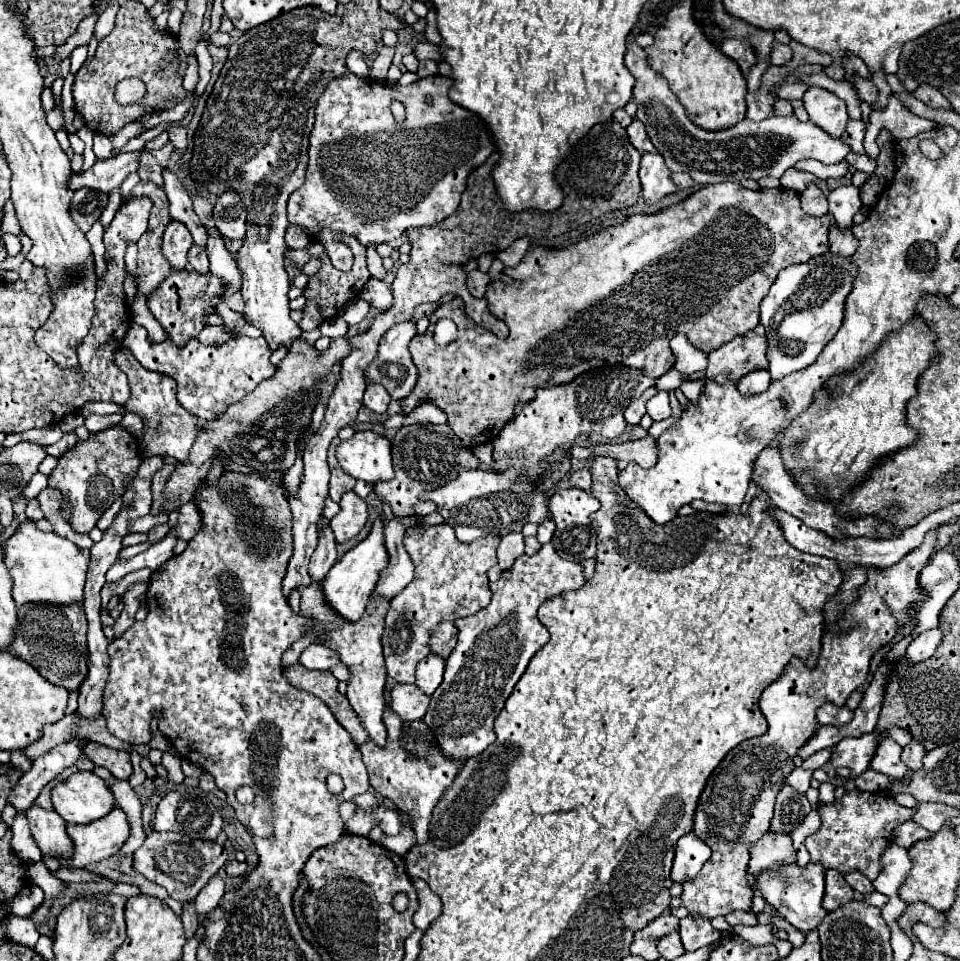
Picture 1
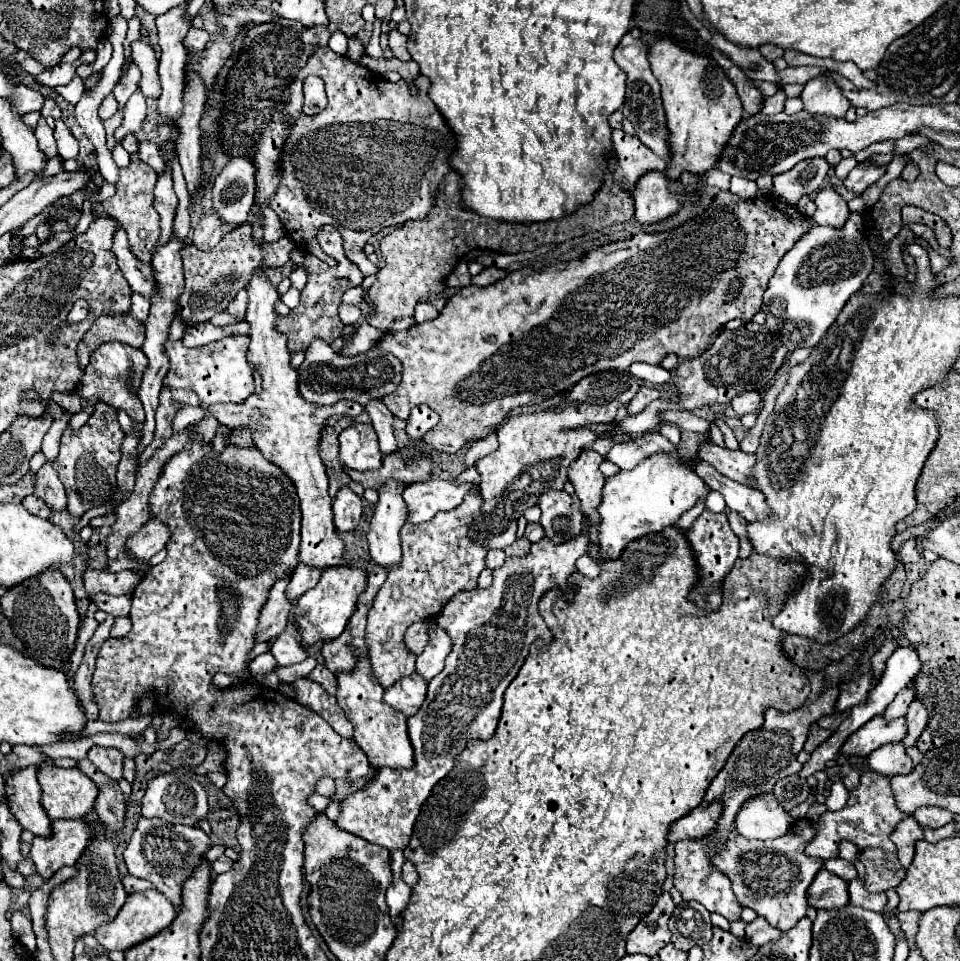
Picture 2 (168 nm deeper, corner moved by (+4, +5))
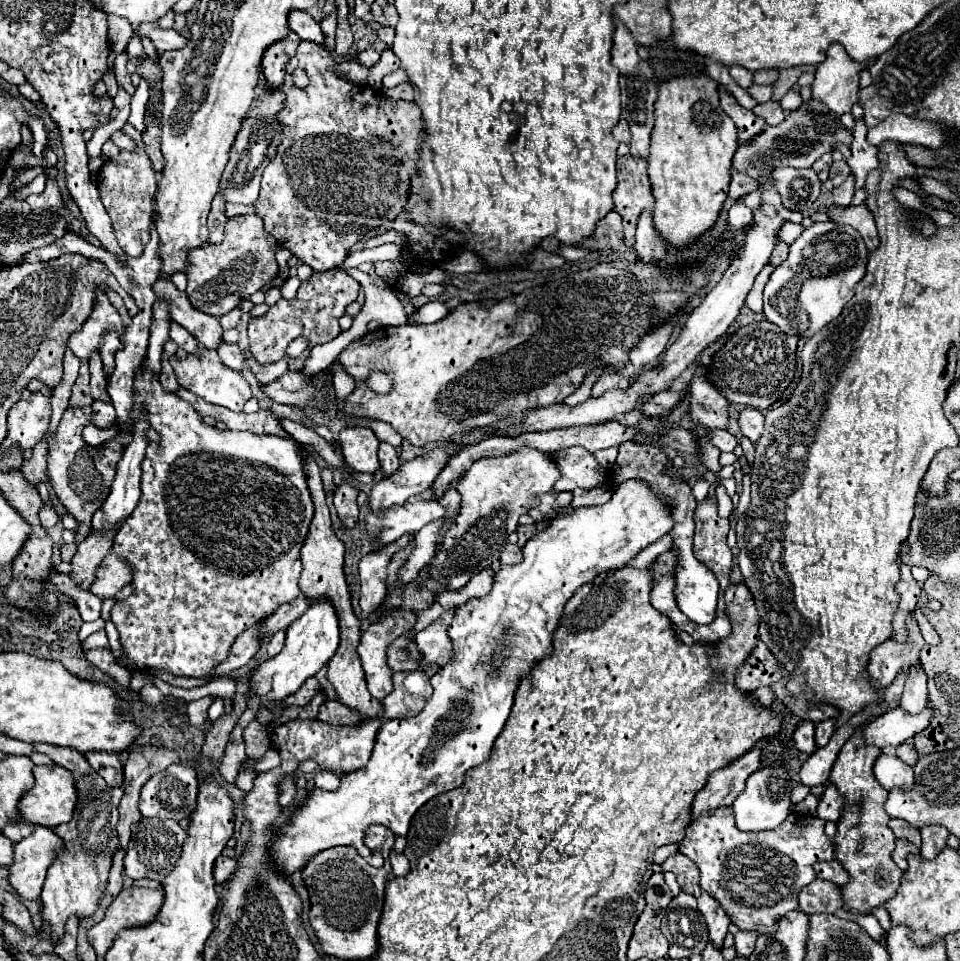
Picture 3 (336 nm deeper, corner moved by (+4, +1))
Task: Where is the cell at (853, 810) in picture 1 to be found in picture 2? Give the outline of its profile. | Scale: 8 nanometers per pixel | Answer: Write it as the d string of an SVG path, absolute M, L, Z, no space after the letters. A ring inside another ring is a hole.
M865 770L861 774L861 784L849 792L849 800L845 808L837 812L825 812L819 818L819 830L817 836L811 840L811 844L805 848L809 856L819 856L823 860L839 856L837 844L841 840L851 840L857 848L881 848L885 852L895 852L895 844L889 840L889 834L895 830L895 826L905 820L905 812L899 812L893 800L893 792L889 786L889 778L881 776L873 770Z

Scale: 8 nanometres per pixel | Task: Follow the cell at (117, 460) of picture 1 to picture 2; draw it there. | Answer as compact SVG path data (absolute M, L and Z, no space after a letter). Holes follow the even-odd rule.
M97 404L95 412L79 430L65 428L61 436L59 456L55 460L55 470L65 486L67 510L71 516L81 518L89 508L101 506L115 494L115 472L121 458L123 430L117 422L117 412L109 404Z

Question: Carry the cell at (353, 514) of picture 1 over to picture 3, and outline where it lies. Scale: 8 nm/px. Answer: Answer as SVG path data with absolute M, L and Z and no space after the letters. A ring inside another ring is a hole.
M341 482L335 490L335 508L343 522L343 528L353 528L357 524L357 516L359 516L357 494L359 494L357 486L347 482Z

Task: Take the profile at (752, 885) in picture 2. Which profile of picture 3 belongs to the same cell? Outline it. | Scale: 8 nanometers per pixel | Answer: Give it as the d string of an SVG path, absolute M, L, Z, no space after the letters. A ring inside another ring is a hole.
M719 808L719 810L715 810L715 812L707 814L707 816L701 816L699 820L691 822L691 824L687 826L687 832L685 832L683 842L679 844L679 852L685 854L685 856L689 856L689 858L699 866L699 870L701 870L701 888L703 888L705 892L709 892L715 900L719 900L719 904L727 910L727 916L731 916L731 922L737 924L741 930L757 930L759 934L775 932L779 920L781 920L787 912L799 908L799 906L797 906L797 896L799 896L801 888L807 886L807 884L811 884L811 882L817 878L817 876L815 876L815 870L813 870L813 864L815 864L815 862L821 862L821 860L831 860L831 858L835 858L835 848L833 848L831 840L825 836L825 820L821 820L821 818L817 818L817 816L791 812L791 816L785 820L785 824L779 826L779 828L775 828L775 830L771 830L771 832L739 832L739 830L735 828L735 818L733 818L731 808Z

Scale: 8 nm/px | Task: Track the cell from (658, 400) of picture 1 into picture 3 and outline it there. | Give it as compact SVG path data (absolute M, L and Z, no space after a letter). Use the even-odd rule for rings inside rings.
M711 430L709 438L713 446L717 446L721 452L733 452L733 448L737 446L737 438L729 434L729 430Z

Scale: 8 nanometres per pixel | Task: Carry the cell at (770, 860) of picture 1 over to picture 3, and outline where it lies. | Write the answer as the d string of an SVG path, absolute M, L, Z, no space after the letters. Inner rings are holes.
M785 766L779 768L761 768L747 778L745 790L731 804L735 814L735 824L741 832L765 832L781 826L791 812L789 800L789 772Z

